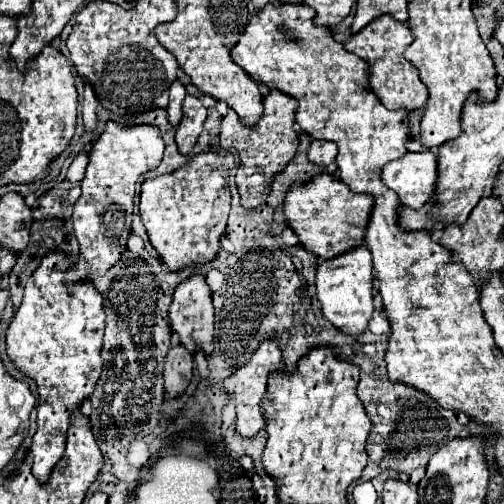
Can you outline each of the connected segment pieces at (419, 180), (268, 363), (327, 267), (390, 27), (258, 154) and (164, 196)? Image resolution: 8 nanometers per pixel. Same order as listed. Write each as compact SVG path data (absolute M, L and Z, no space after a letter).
M426 150L426 152L418 152L418 154L404 154L398 160L392 160L390 164L386 164L382 168L382 182L394 190L400 198L400 202L408 208L420 210L424 206L424 202L432 196L432 188L436 184L436 156Z
M264 340L260 344L260 348L254 352L252 360L236 370L226 382L224 382L224 390L226 394L234 396L234 402L236 402L236 434L240 434L242 438L252 438L256 436L260 430L266 428L266 420L260 412L260 402L268 396L266 394L266 384L268 384L268 376L276 370L284 370L284 364L282 364L282 354L280 354L280 348L276 344L276 340Z
M364 246L322 262L316 272L316 298L322 304L322 314L344 334L364 334L374 312L372 282L372 254Z
M380 16L380 20L374 20L368 28L350 36L350 40L344 44L348 52L368 62L368 84L378 100L390 110L418 110L424 108L428 100L428 90L418 78L416 68L412 68L412 64L408 64L408 60L404 58L404 50L412 44L412 40L414 38L406 24L396 24L392 16Z
M270 90L270 94L264 98L264 116L254 128L246 128L244 124L240 124L240 118L234 112L228 112L228 116L222 120L220 146L224 150L234 148L238 154L240 166L236 170L236 184L242 198L242 206L248 210L258 208L260 204L266 202L274 176L288 166L288 162L294 158L298 150L298 134L294 130L296 108L298 104L292 96Z
M204 152L196 158L190 158L190 162L182 168L178 168L172 174L158 176L154 180L146 180L142 184L140 194L140 218L146 228L146 234L150 238L150 244L166 264L170 272L178 272L184 268L194 268L196 264L208 264L212 262L220 252L220 240L226 236L226 224L230 214L230 174L236 168L232 154L214 154Z

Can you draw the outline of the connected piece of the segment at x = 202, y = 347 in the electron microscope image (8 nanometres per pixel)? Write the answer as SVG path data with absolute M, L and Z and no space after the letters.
M192 276L176 288L168 318L172 332L180 336L180 344L188 348L188 352L204 352L206 356L214 352L214 306L210 288L202 276Z

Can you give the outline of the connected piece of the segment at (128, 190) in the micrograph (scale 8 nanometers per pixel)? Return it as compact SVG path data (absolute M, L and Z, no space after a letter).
M108 122L102 136L92 144L86 176L80 182L82 196L74 204L72 212L74 234L80 242L80 256L84 258L84 264L88 264L84 276L76 274L76 282L92 274L104 274L122 260L132 224L136 182L142 174L160 166L162 154L164 140L154 126L120 128L118 124Z

